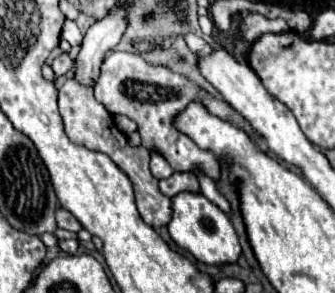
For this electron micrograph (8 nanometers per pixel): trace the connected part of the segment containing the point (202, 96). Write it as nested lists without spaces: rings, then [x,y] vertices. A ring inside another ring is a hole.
[[[115,51],[109,57],[105,57],[105,61],[101,65],[99,81],[95,85],[95,99],[101,101],[103,107],[111,115],[125,115],[125,117],[133,119],[139,125],[139,135],[141,135],[143,147],[159,149],[175,171],[195,173],[195,165],[199,165],[211,179],[219,177],[217,155],[199,149],[187,135],[181,135],[173,127],[173,121],[171,121],[173,115],[177,115],[177,111],[181,111],[181,107],[185,107],[185,103],[189,103],[193,99],[201,101],[213,115],[221,117],[221,119],[229,119],[233,125],[237,125],[237,127],[245,129],[249,135],[257,137],[253,127],[249,127],[249,123],[241,115],[237,115],[237,111],[231,109],[227,103],[223,103],[219,99],[211,99],[207,93],[201,93],[201,89],[197,85],[193,85],[187,77],[173,73],[167,67],[149,65],[139,55],[133,55],[133,53]]]

